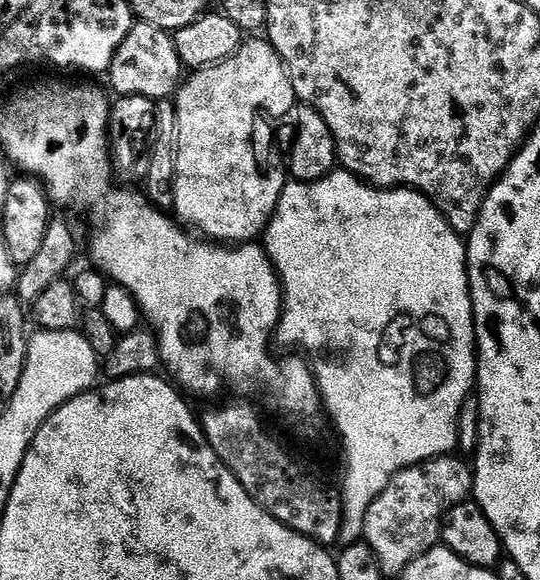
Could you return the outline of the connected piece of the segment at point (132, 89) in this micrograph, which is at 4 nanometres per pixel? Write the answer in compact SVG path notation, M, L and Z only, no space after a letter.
M135 22L128 37L124 37L124 41L120 43L120 49L116 49L116 57L112 57L109 79L109 90L115 96L146 97L155 101L169 100L184 79L184 68L180 61L180 53L176 53L173 34L156 25Z

